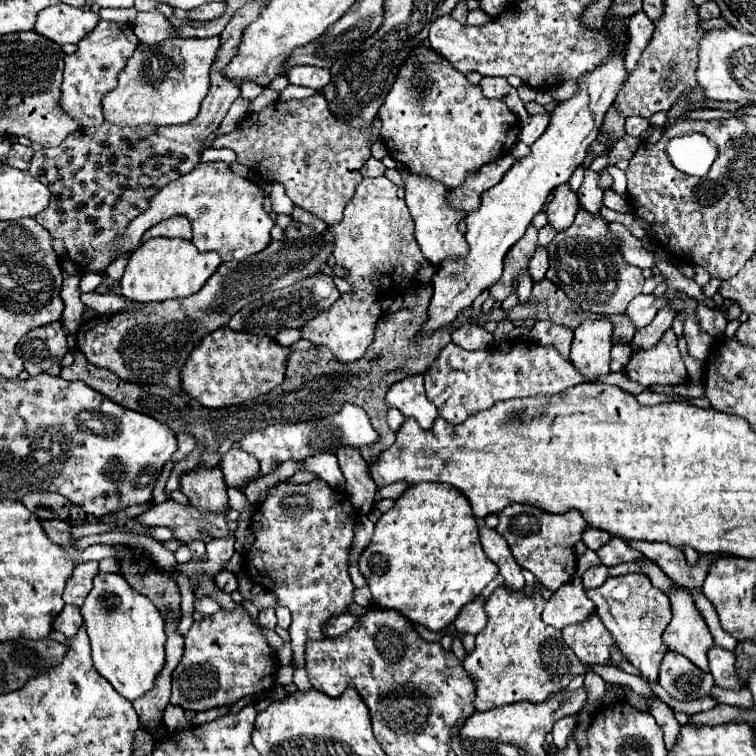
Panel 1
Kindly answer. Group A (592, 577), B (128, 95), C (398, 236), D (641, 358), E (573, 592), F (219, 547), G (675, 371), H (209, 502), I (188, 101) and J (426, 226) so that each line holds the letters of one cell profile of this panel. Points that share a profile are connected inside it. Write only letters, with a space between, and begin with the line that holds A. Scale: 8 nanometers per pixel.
A
B I
C
D G
E
F
H
J

